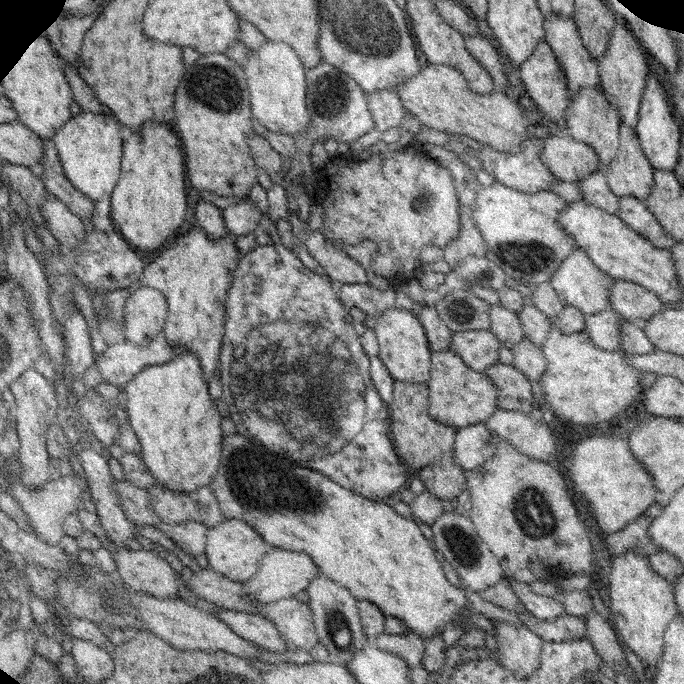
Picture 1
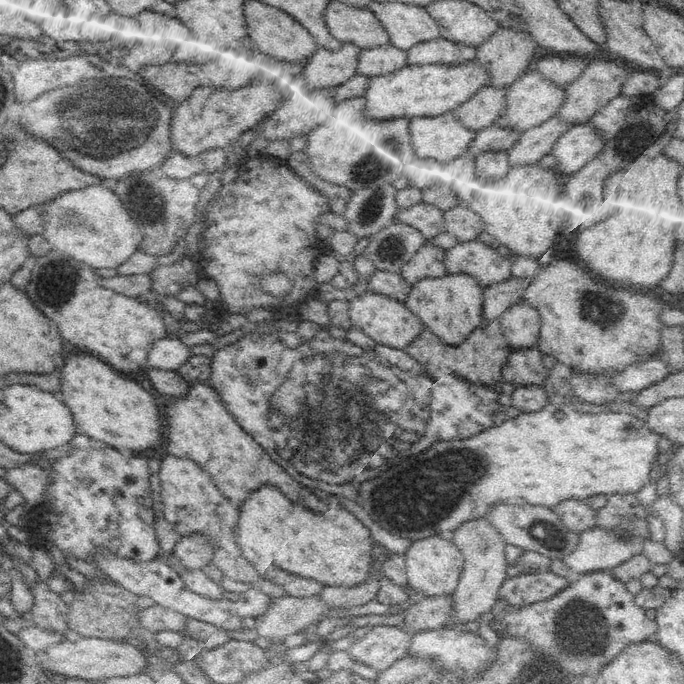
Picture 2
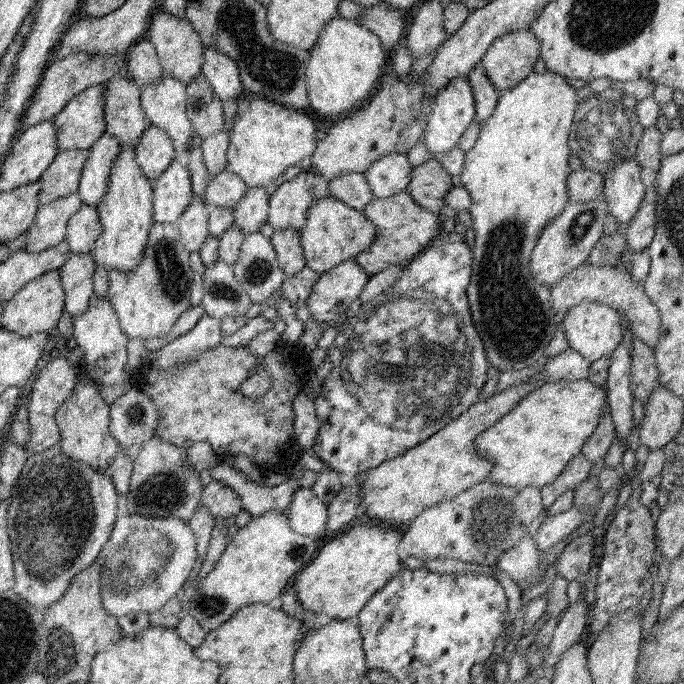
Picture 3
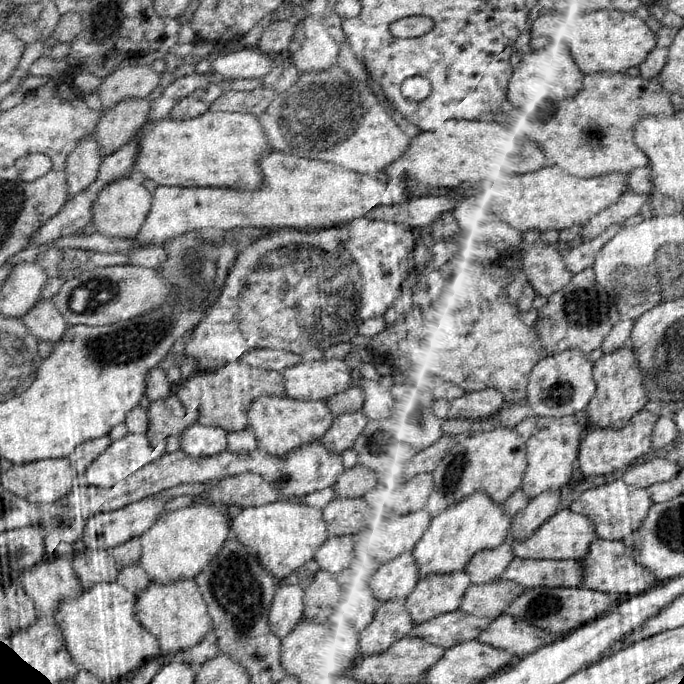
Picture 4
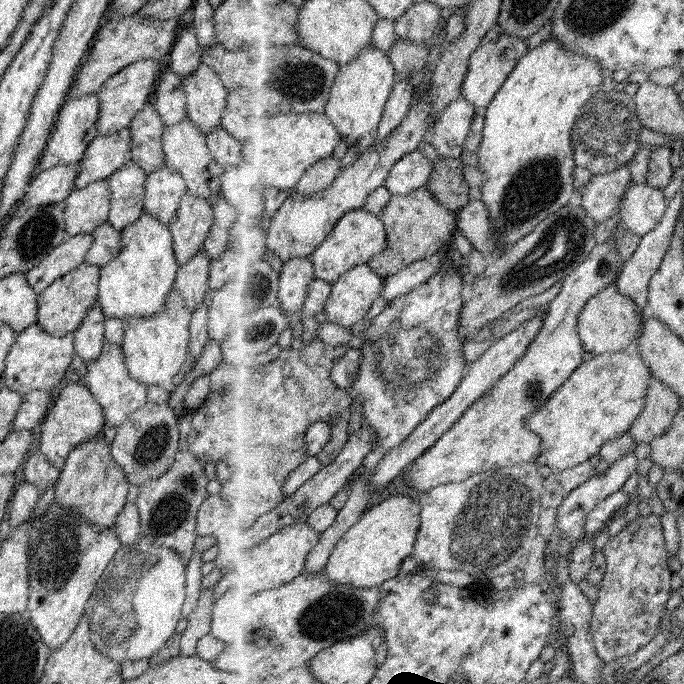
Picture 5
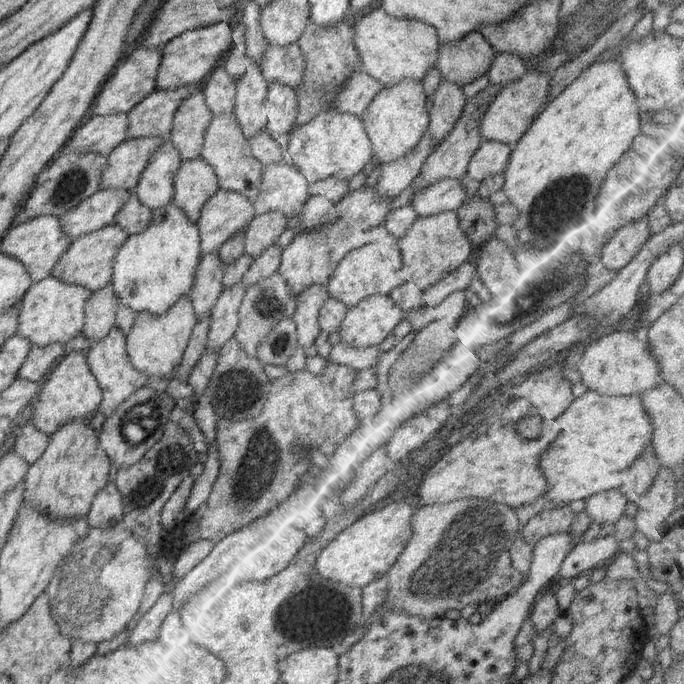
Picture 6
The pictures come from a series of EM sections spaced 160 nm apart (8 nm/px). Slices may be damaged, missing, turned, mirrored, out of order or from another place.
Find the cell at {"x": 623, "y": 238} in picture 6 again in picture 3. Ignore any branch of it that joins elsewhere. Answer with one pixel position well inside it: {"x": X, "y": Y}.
{"x": 583, "y": 186}

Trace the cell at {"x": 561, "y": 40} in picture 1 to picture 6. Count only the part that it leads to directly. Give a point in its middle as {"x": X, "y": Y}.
{"x": 101, "y": 209}

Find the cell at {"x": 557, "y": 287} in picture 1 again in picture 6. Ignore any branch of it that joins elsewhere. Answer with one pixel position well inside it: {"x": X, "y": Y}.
{"x": 226, "y": 214}

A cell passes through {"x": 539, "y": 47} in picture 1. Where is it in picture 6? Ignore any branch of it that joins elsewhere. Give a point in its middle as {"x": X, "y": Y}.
{"x": 88, "y": 263}

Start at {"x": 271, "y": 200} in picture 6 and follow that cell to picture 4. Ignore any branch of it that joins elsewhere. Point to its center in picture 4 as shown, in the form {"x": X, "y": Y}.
{"x": 332, "y": 555}

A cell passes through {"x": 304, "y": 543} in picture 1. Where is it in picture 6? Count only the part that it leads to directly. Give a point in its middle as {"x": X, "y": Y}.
{"x": 554, "y": 174}

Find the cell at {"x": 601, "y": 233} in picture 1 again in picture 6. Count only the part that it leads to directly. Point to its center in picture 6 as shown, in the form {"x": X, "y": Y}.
{"x": 151, "y": 271}

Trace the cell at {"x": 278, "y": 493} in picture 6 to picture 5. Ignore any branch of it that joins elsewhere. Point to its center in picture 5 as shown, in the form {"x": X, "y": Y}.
{"x": 262, "y": 434}

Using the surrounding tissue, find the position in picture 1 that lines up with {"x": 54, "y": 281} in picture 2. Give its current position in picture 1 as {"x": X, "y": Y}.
{"x": 202, "y": 84}

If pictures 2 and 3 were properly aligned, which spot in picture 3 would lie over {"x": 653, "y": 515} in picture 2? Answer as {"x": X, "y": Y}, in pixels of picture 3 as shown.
{"x": 596, "y": 102}

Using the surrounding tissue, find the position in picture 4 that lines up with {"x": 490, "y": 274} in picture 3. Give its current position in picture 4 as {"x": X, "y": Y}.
{"x": 175, "y": 320}

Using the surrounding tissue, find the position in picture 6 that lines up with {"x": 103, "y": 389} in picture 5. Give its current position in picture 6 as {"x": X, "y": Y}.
{"x": 99, "y": 355}

